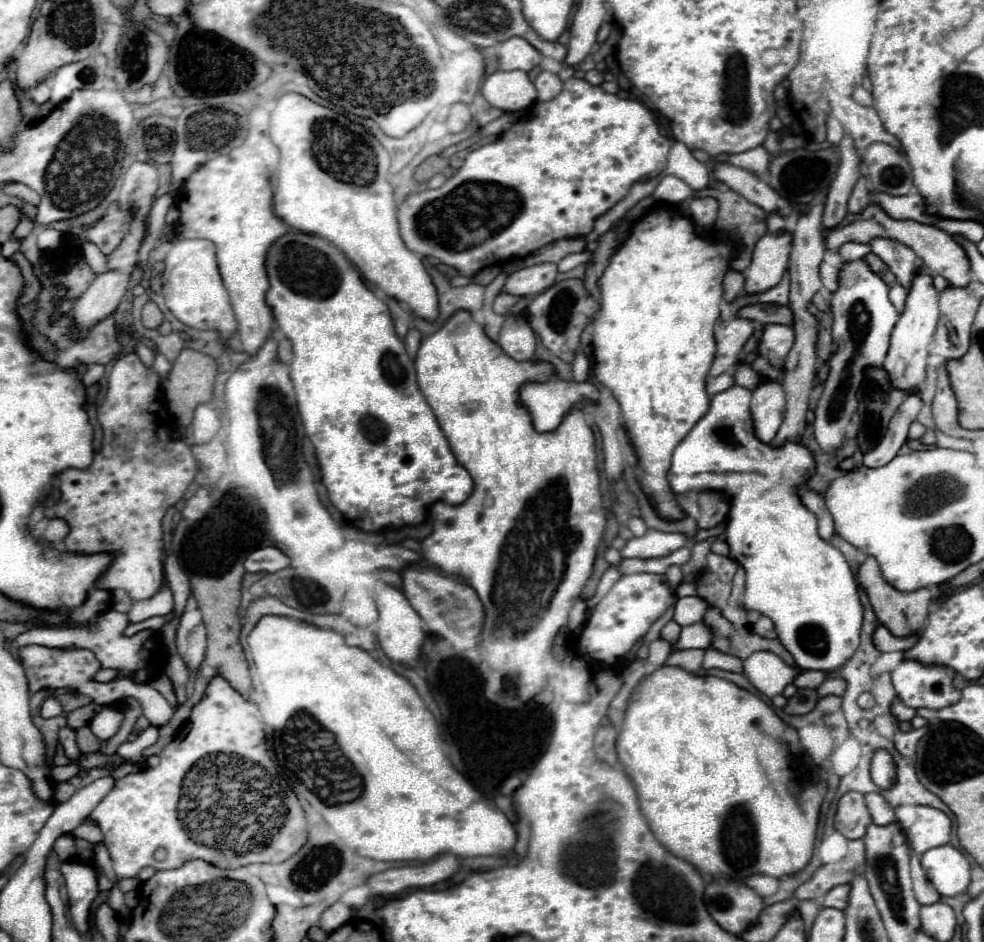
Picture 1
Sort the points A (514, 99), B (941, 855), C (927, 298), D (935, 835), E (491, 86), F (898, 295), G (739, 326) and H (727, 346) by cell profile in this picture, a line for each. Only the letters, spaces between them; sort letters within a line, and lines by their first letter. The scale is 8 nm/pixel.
A E
B
C
D
F
G H

